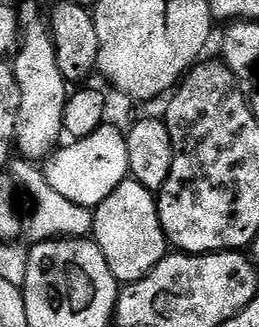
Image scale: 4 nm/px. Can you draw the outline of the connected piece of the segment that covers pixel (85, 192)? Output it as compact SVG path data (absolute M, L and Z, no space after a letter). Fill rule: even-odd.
M104 124L87 138L71 141L70 146L59 147L43 165L47 181L71 204L95 208L129 177L129 154L125 138L125 131Z

